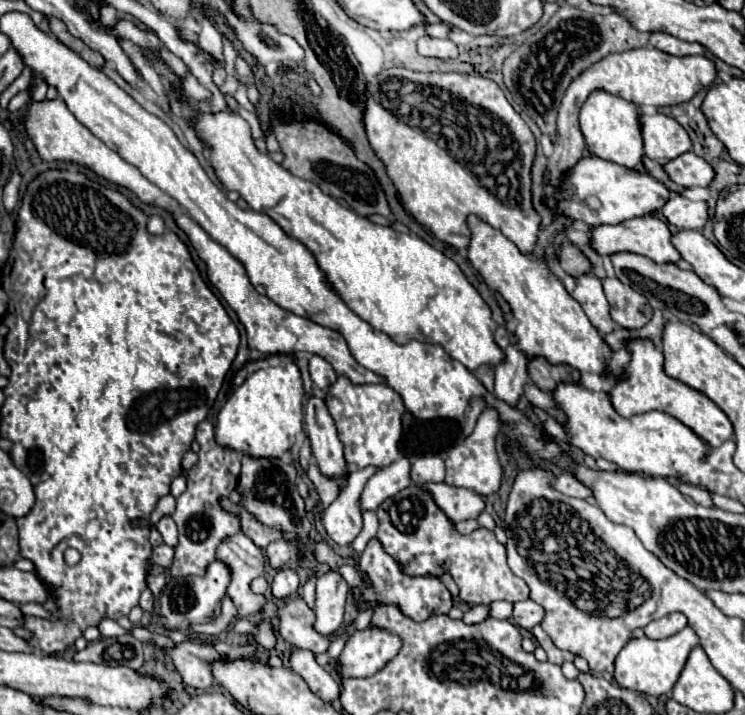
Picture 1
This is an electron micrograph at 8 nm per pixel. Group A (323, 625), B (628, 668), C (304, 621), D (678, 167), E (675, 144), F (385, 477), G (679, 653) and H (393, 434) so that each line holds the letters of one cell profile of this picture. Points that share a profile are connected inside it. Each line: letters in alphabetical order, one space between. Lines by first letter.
A
B G
C
D
E
F
H

